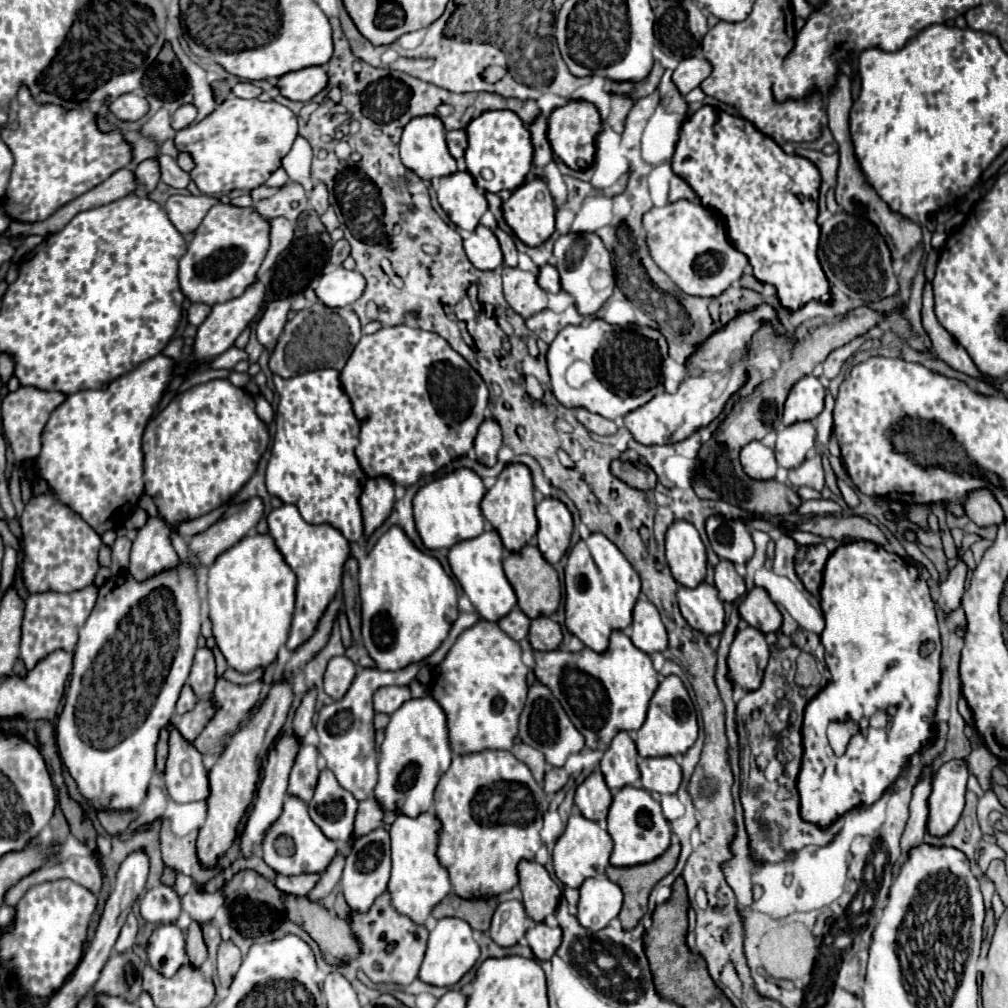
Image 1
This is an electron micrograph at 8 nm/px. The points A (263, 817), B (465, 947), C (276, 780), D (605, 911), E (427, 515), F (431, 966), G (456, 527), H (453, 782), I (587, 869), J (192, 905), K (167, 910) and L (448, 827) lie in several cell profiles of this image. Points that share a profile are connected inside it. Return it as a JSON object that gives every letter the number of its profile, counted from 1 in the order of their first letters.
{"A":1,"B":2,"C":1,"D":3,"E":4,"F":2,"G":4,"H":5,"I":6,"J":7,"K":8,"L":5}

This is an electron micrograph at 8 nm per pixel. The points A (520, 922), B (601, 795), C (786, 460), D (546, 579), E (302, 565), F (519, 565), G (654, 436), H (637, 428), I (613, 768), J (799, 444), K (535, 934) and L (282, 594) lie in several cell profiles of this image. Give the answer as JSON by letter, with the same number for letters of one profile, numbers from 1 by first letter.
{"A":1,"B":2,"C":3,"D":4,"E":5,"F":4,"G":6,"H":6,"I":7,"J":3,"K":8,"L":9}

